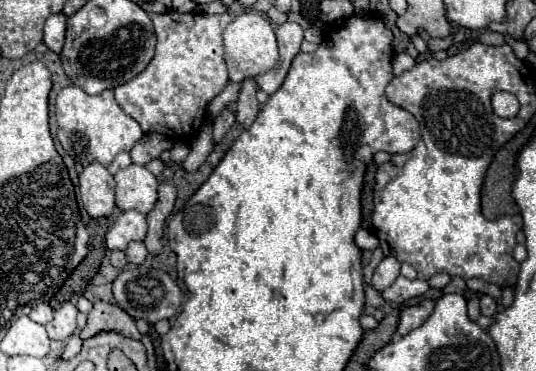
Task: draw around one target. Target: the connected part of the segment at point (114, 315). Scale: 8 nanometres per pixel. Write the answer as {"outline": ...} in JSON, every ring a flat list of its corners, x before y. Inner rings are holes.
{"outline":[[96,301,92,311,88,313,88,323,80,331,80,339,88,339,100,331,118,331,126,337,140,339,140,331,136,329,136,321,122,309,104,301]]}

